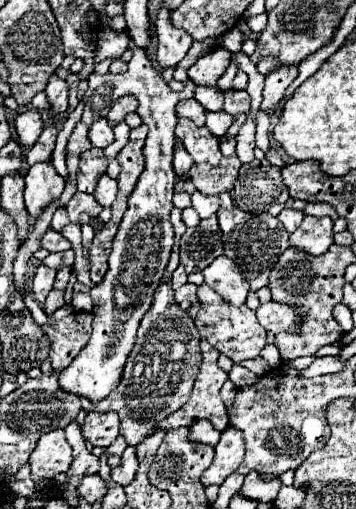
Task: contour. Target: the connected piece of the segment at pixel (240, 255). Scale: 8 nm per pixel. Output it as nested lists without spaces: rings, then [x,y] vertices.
[[[219,208],[217,220],[223,232],[223,244],[225,244],[225,256],[233,258],[237,264],[241,264],[251,292],[257,292],[259,288],[267,286],[269,272],[275,266],[277,258],[291,246],[289,244],[289,232],[279,226],[279,220],[271,214],[249,214],[239,208]]]

